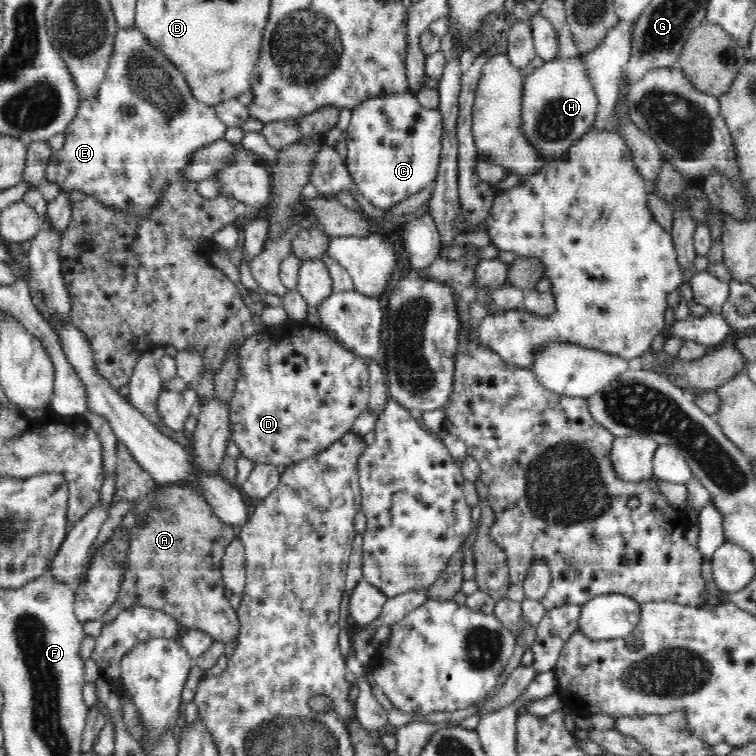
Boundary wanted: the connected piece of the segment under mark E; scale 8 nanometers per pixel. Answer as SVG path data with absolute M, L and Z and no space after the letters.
M136 26L116 30L107 77L96 94L96 97L80 102L76 118L68 126L62 149L52 152L46 166L46 179L58 184L61 190L80 190L110 210L115 208L137 216L148 216L160 198L164 198L168 182L182 178L192 154L206 144L223 140L227 130L211 106L192 97L184 76L159 49L145 40Z

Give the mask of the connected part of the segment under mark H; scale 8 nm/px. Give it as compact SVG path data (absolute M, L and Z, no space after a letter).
M580 56L544 61L530 73L525 76L525 105L520 114L520 125L528 142L540 150L544 160L555 160L563 157L566 150L593 127L599 108L596 87L589 78L588 66Z

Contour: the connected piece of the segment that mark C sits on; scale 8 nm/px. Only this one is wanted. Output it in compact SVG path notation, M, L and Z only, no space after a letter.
M408 91L390 97L372 97L351 109L351 121L346 130L346 165L357 192L378 209L388 209L407 200L432 185L441 160L443 118L437 109L424 108Z

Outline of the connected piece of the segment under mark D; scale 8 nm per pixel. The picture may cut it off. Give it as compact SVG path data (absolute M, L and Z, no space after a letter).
M287 320L274 327L262 326L238 351L238 377L229 410L231 440L254 465L296 465L315 456L352 432L360 414L369 408L369 361L346 350L326 330Z

